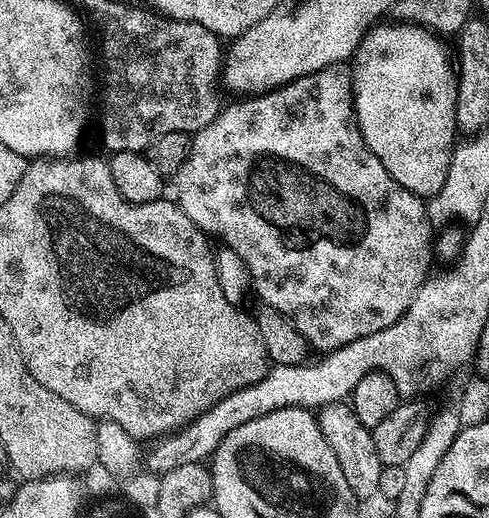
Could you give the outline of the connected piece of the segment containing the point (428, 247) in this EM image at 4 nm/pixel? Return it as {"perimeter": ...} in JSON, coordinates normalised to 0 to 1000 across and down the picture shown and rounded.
{"perimeter":[[[693,124],[654,131],[630,147],[597,154],[585,166],[566,166],[542,181],[503,185],[493,193],[497,197],[479,197],[472,205],[468,199],[446,218],[440,236],[395,261],[397,284],[364,328],[364,396],[423,454],[442,452],[456,459],[462,465],[456,469],[487,488],[511,527],[517,566],[528,566],[542,589],[564,595],[583,614],[593,616],[613,649],[622,649],[628,670],[642,674],[644,668],[650,680],[673,680],[703,672],[703,664],[720,664],[720,656],[761,649],[761,641],[785,641],[785,633],[810,625],[810,618],[834,602],[851,564],[881,527],[879,498],[890,496],[892,444],[871,413],[871,390],[834,371],[834,363],[810,355],[810,347],[793,340],[793,324],[769,309],[769,293],[753,286],[732,245],[732,230],[724,224],[724,153],[718,129]]]}

